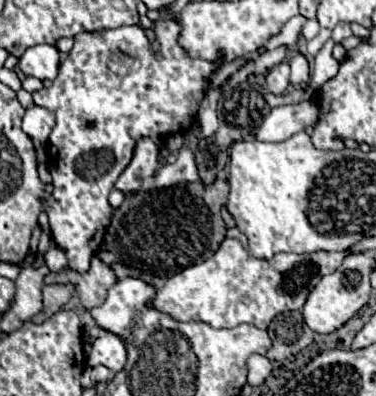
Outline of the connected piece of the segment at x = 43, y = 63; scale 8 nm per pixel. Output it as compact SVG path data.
M37 44L21 56L19 68L25 76L53 80L59 70L59 50L49 44Z

